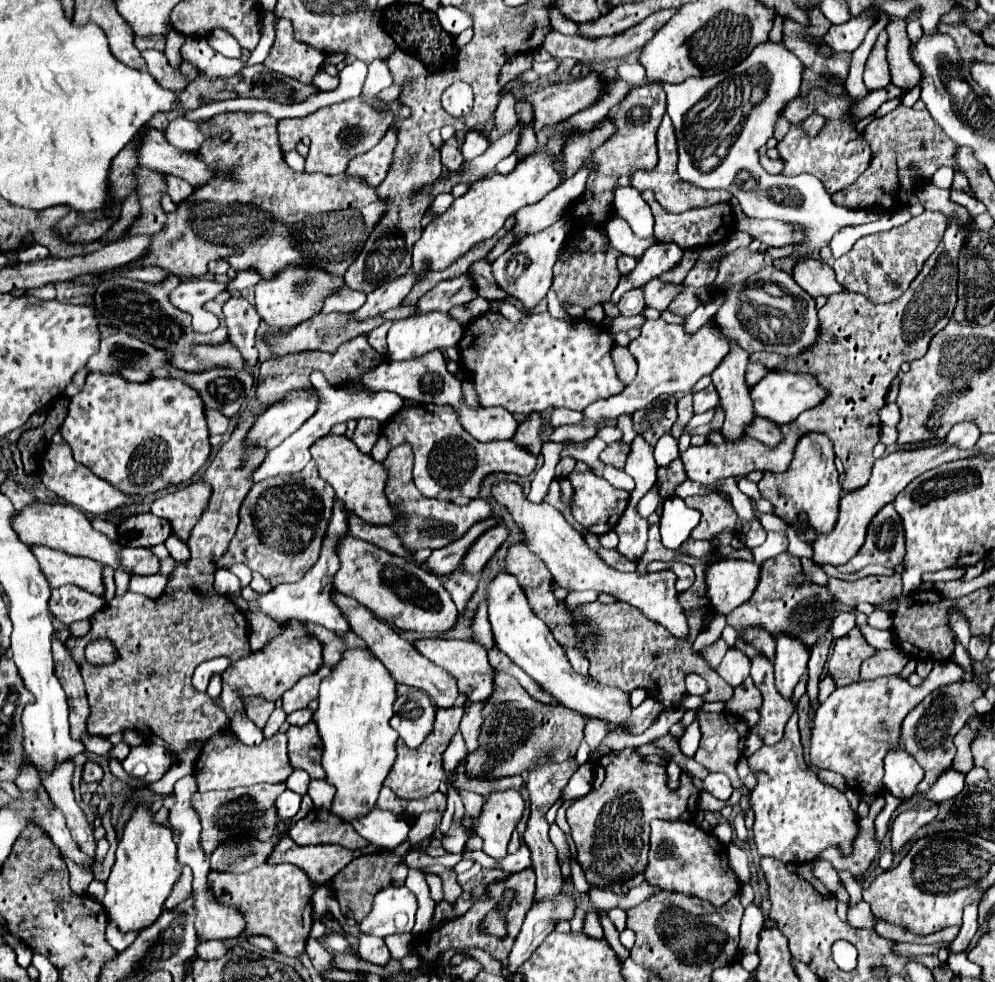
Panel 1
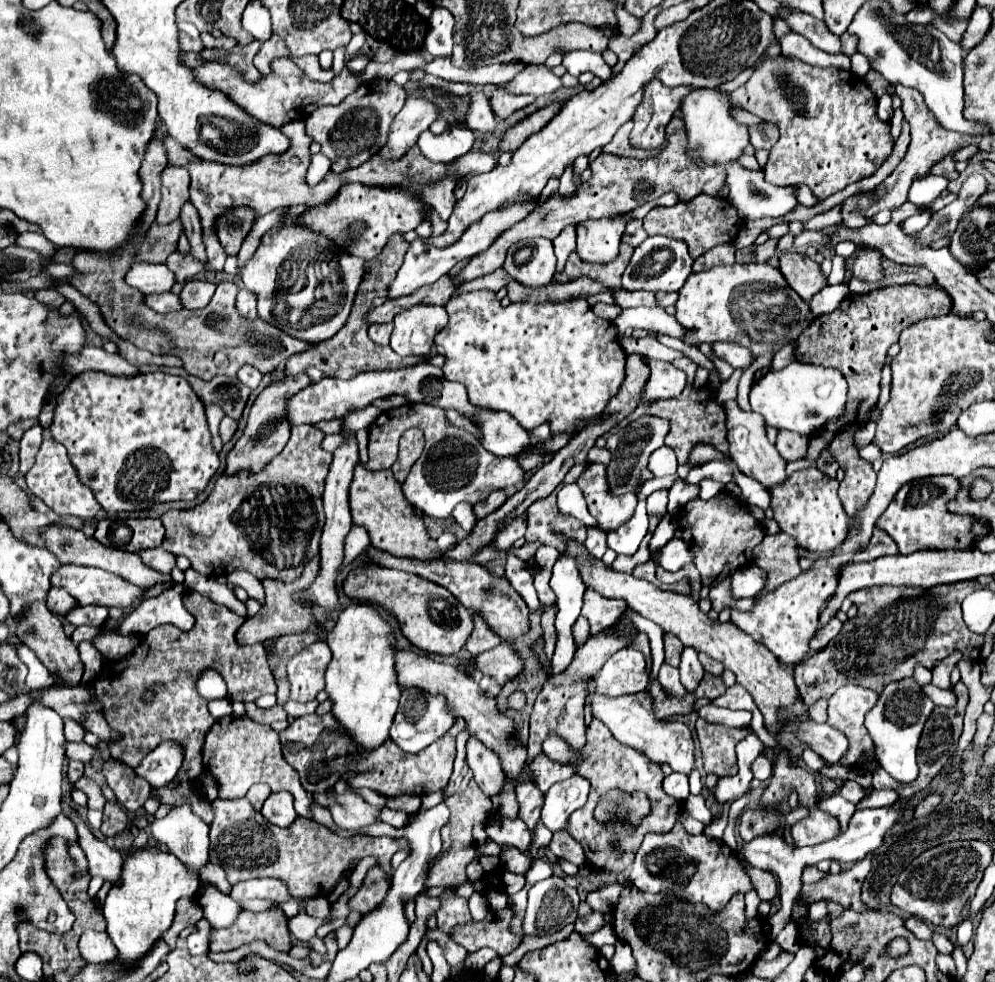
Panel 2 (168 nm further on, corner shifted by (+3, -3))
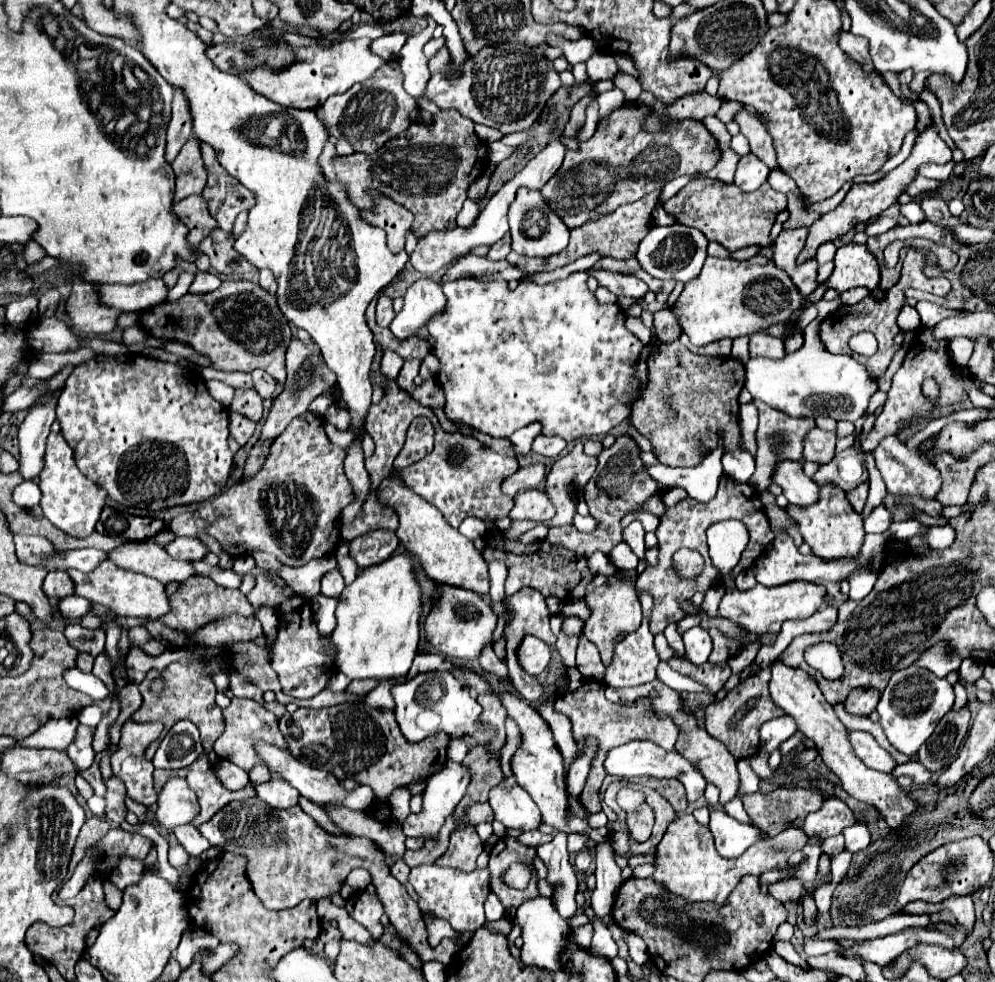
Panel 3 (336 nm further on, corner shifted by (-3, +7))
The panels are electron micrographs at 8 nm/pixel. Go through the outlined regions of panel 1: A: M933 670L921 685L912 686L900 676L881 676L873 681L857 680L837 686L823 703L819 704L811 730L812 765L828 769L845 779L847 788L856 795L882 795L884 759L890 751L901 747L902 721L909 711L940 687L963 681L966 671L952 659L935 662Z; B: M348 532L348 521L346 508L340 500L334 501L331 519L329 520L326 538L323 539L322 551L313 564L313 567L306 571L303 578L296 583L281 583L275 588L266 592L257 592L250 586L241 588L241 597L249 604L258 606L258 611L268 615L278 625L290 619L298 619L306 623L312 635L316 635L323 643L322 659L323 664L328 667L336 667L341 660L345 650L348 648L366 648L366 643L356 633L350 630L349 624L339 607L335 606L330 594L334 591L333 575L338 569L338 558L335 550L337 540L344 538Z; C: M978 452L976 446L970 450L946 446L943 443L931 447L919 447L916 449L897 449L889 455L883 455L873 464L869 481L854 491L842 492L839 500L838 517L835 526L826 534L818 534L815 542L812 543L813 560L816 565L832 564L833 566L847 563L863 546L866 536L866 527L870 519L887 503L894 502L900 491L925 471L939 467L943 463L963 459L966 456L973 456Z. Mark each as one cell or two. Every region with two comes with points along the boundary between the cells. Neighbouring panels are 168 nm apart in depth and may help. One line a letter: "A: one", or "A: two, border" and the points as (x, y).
A: one
B: two, border (307, 625), (312, 623), (323, 626), (337, 635), (345, 634), (350, 630)
C: one

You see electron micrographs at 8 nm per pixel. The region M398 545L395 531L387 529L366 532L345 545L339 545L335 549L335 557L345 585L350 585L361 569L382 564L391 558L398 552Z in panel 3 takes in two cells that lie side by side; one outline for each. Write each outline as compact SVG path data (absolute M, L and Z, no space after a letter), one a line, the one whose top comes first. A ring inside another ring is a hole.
M387 529L366 532L348 543L350 555L360 570L382 564L399 550L399 540L395 531Z
M349 543L339 545L335 549L335 557L337 558L337 567L340 573L342 573L345 585L350 585L356 579L360 569L358 569L356 561L350 555Z

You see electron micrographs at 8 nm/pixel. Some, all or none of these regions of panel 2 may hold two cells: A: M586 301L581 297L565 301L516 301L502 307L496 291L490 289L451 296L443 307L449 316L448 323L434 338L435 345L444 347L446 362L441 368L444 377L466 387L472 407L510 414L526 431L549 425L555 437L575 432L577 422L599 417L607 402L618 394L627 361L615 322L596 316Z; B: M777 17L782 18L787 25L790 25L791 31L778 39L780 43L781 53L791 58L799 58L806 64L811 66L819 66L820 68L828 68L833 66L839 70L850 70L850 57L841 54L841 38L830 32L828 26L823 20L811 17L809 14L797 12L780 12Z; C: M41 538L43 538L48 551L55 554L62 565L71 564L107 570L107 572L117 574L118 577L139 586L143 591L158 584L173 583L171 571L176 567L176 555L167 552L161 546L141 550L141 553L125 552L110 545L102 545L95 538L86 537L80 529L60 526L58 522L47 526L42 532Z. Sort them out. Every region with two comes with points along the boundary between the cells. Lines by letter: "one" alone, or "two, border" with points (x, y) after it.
A: one
B: two, border (791, 31), (800, 33), (814, 46), (829, 54), (840, 54)
C: two, border (141, 553), (140, 557), (146, 564), (163, 573), (170, 574)

